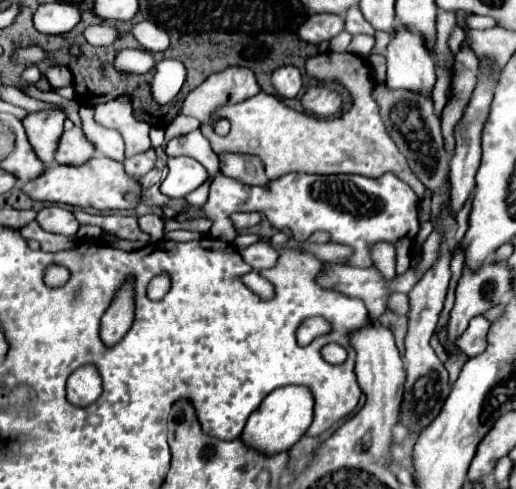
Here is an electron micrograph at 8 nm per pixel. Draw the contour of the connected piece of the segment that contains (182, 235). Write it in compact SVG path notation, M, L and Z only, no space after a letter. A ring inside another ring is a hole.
M175 230L175 232L167 232L165 238L171 238L171 240L179 240L179 242L187 242L187 240L199 240L203 238L205 234L201 232L189 232L189 230Z

